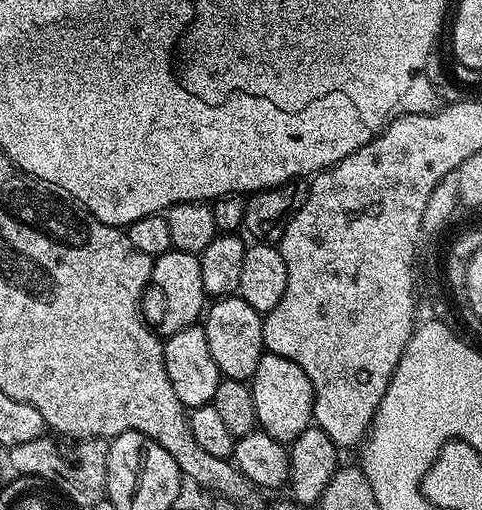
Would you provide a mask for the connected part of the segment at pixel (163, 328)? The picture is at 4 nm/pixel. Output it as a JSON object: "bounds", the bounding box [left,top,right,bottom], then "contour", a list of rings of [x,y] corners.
{"bounds":[142,250,206,338],"contour":[[[173,250],[153,259],[152,273],[148,285],[144,287],[142,311],[148,327],[164,338],[183,328],[193,327],[205,315],[206,297],[202,286],[202,266],[197,253]]]}

